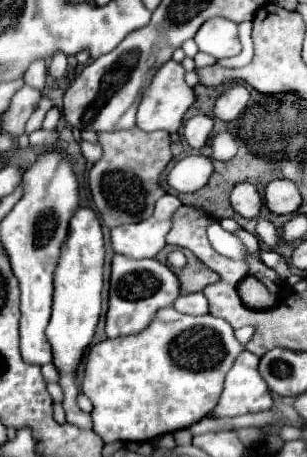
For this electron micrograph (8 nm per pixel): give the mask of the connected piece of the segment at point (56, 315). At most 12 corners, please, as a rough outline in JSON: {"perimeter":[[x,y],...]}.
{"perimeter":[[78,207],[54,271],[46,337],[66,421],[92,429],[74,373],[100,317],[104,239]]}

